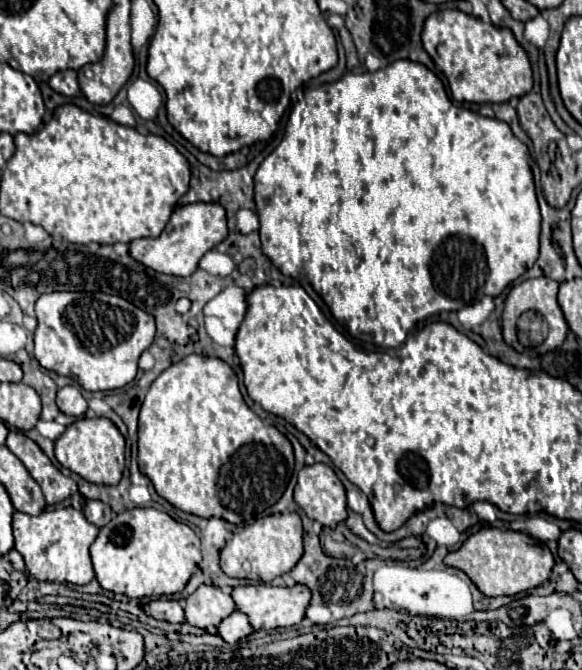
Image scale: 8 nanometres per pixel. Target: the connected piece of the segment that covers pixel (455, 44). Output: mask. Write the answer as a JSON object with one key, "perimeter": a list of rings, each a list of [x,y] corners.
{"perimeter":[[[447,8],[427,16],[421,40],[425,52],[445,74],[455,102],[507,102],[513,96],[519,98],[533,88],[533,72],[527,52],[521,48],[509,28],[485,24],[483,20],[457,8]]]}

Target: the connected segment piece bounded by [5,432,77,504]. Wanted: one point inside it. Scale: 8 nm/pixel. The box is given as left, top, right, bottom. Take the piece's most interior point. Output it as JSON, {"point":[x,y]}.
{"point":[56,487]}

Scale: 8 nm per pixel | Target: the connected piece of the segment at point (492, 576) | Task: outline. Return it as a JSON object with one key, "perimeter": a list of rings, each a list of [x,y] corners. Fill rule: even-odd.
{"perimeter":[[[485,526],[479,532],[471,534],[461,544],[461,548],[449,552],[443,562],[445,566],[463,570],[485,596],[515,596],[519,592],[537,588],[549,578],[555,564],[553,554],[543,542],[537,542],[521,532],[497,530],[491,526]]]}

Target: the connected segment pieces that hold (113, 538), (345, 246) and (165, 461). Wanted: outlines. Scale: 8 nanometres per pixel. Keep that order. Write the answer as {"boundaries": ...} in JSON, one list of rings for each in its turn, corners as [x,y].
{"boundaries":[[[[155,508],[125,510],[115,514],[91,544],[95,578],[103,590],[125,594],[129,598],[183,592],[187,580],[197,568],[197,560],[201,558],[197,542],[195,532],[187,524],[173,520],[165,512]]],[[[397,60],[377,72],[347,72],[341,80],[333,84],[305,90],[303,102],[296,103],[291,110],[285,138],[257,168],[255,204],[261,222],[259,234],[263,254],[269,256],[271,262],[285,276],[298,280],[302,287],[304,282],[313,286],[313,290],[329,306],[335,320],[345,324],[345,328],[353,336],[367,338],[385,348],[395,348],[405,342],[409,330],[417,322],[443,310],[461,310],[469,304],[479,302],[483,296],[495,298],[529,266],[535,264],[539,256],[541,216],[535,196],[533,174],[527,160],[527,146],[519,138],[515,138],[515,134],[503,120],[485,118],[477,112],[457,108],[449,100],[441,80],[423,64],[411,60]]],[[[191,354],[183,360],[179,360],[177,364],[171,364],[167,370],[163,370],[159,374],[159,378],[151,384],[145,402],[141,406],[141,414],[138,418],[138,463],[139,470],[143,476],[147,476],[153,484],[153,488],[157,490],[157,494],[161,498],[165,498],[169,504],[173,504],[177,510],[183,510],[187,514],[195,514],[201,518],[223,518],[231,524],[249,524],[253,522],[263,510],[267,510],[269,506],[273,506],[281,494],[285,492],[289,478],[293,474],[293,446],[291,442],[275,428],[275,426],[267,426],[265,422],[261,422],[261,418],[245,404],[239,386],[237,386],[237,376],[231,370],[231,366],[227,362],[223,362],[221,358],[211,358],[211,356],[199,356],[199,354]]]]}

